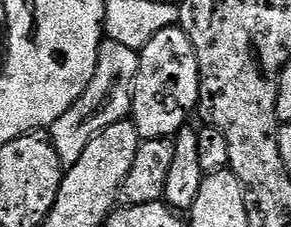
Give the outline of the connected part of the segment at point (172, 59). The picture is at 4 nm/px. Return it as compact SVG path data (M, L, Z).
M180 25L171 26L161 29L160 33L156 33L154 37L140 50L138 57L138 72L136 73L136 81L134 82L134 100L130 106L130 115L134 120L136 129L143 139L169 139L178 134L183 127L191 122L190 114L193 116L198 110L198 98L200 97L200 69L198 68L198 58L196 57L196 49L192 45L192 41L188 37L188 33Z

